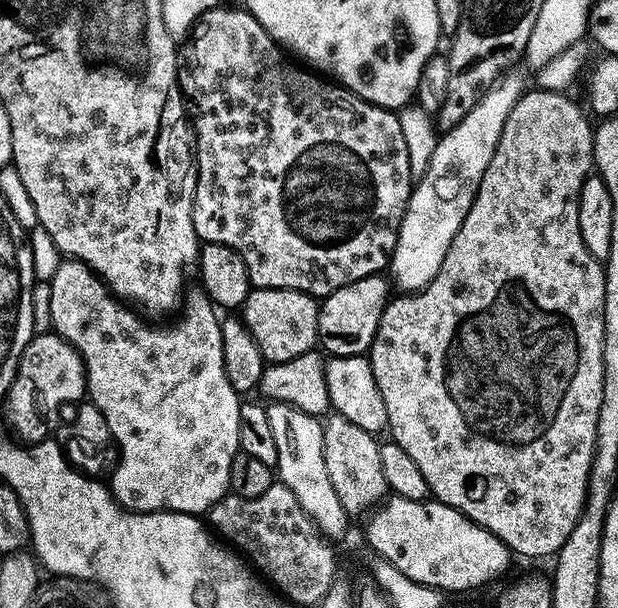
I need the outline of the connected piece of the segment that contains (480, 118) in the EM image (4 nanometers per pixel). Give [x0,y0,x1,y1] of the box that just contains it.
[388,69,527,293]

